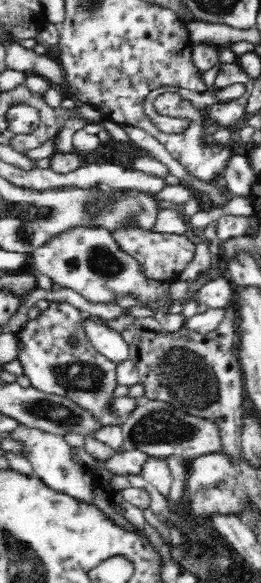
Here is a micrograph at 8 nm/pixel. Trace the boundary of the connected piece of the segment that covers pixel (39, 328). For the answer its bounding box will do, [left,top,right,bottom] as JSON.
[18,302,122,427]

